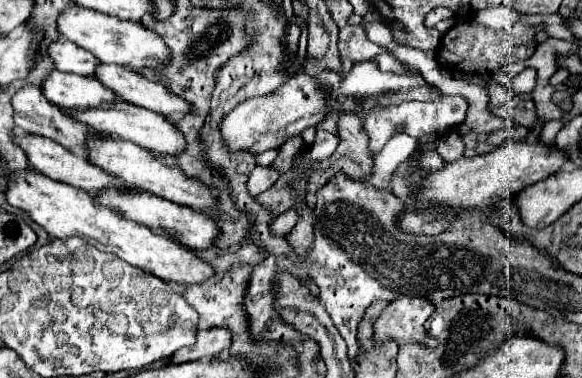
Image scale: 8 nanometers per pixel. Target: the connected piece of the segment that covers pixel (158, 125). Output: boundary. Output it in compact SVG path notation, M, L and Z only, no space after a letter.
M119 102L119 106L103 106L101 110L67 110L67 112L75 114L75 118L79 118L81 122L87 122L89 126L93 126L101 132L107 132L107 134L123 138L123 140L131 140L137 146L141 146L149 152L161 154L165 158L179 158L187 150L185 134L173 122L169 122L163 114L133 106L129 102Z

